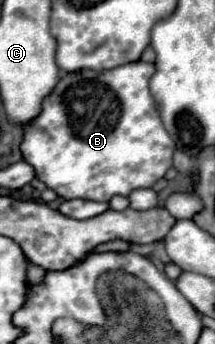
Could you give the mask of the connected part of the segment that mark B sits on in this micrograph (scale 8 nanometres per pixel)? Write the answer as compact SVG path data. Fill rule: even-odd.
M143 61L125 63L107 71L81 69L65 73L41 103L41 113L23 125L21 155L25 163L33 165L35 177L63 199L91 201L109 201L115 195L129 195L133 189L151 187L159 181L171 167L175 145L153 105L149 91L149 77L153 73L155 65Z

